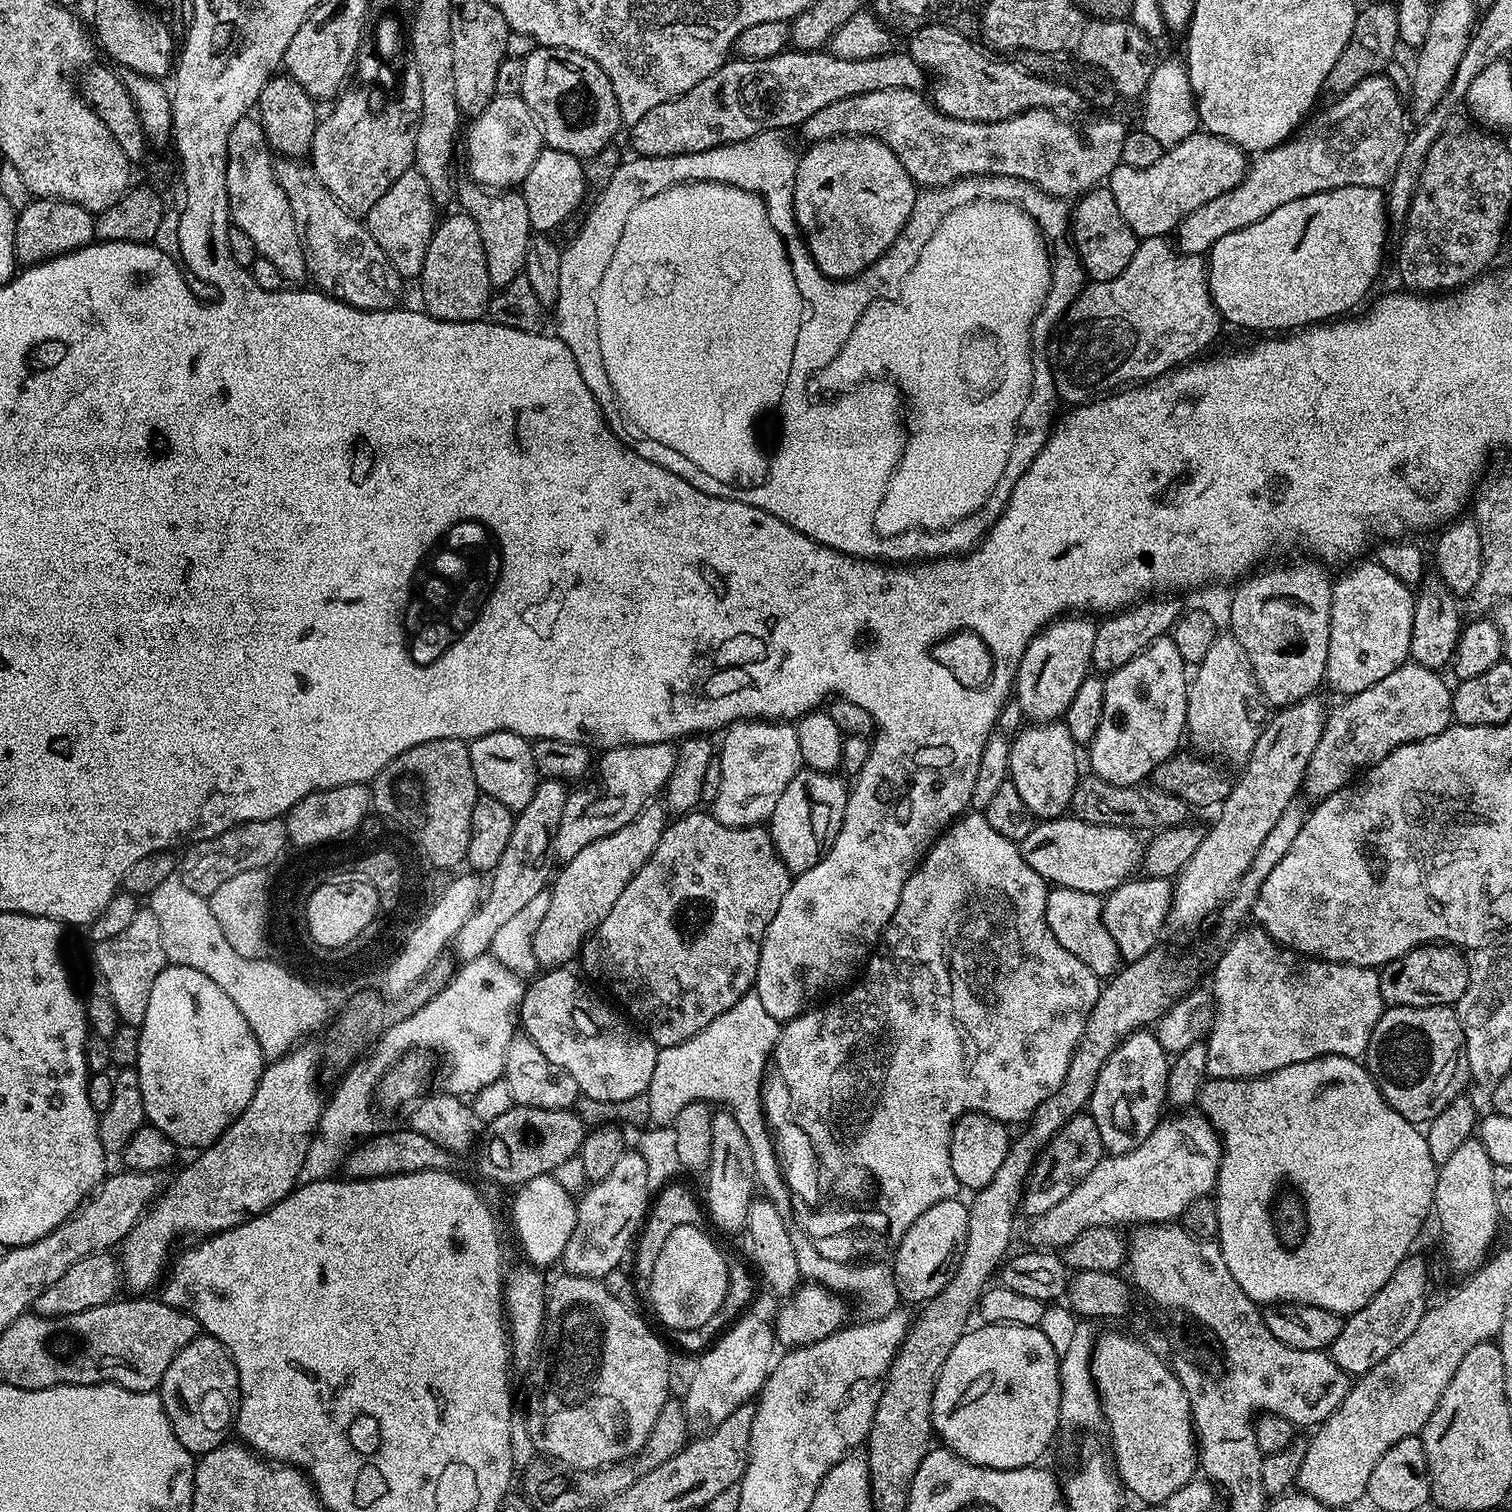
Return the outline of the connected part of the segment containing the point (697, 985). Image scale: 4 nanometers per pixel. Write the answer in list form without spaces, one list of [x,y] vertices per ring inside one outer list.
[[[702,811],[687,812],[669,823],[668,827],[664,829],[658,846],[654,846],[654,854],[650,854],[650,858],[646,858],[646,866],[642,866],[642,870],[638,870],[638,874],[634,874],[634,878],[630,878],[630,882],[626,882],[626,890],[622,890],[618,902],[614,902],[614,907],[610,909],[610,914],[606,914],[606,918],[602,918],[600,925],[584,941],[584,946],[578,957],[578,964],[584,967],[583,975],[585,977],[593,976],[598,983],[605,984],[609,988],[616,995],[617,1002],[615,1001],[615,1003],[639,1025],[645,1036],[651,1038],[657,1049],[678,1046],[678,1042],[686,1042],[690,1038],[694,1038],[694,1034],[698,1034],[698,1030],[702,1030],[706,1026],[710,1026],[710,1022],[714,1022],[714,1018],[718,1018],[718,1014],[730,1010],[730,1006],[738,1003],[747,992],[753,991],[760,961],[760,947],[764,941],[766,930],[770,926],[770,918],[774,918],[774,914],[778,914],[778,906],[782,906],[782,898],[786,898],[786,890],[794,879],[793,873],[788,871],[788,867],[784,865],[782,858],[777,854],[772,841],[772,833],[767,827],[731,828],[722,826],[722,822],[713,818],[711,811]]]

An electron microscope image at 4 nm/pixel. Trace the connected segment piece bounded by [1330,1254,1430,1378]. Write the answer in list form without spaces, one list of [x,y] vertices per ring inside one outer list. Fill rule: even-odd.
[[[1409,1254],[1407,1258],[1390,1274],[1386,1286],[1370,1298],[1366,1306],[1351,1313],[1344,1320],[1344,1328],[1334,1338],[1330,1355],[1332,1360],[1349,1377],[1359,1378],[1382,1362],[1386,1354],[1394,1354],[1414,1330],[1418,1330],[1418,1322],[1422,1322],[1425,1312],[1430,1307],[1428,1300],[1428,1264],[1417,1254]]]

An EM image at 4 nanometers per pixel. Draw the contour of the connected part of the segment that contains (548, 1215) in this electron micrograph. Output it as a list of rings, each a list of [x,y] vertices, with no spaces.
[[[555,1175],[530,1178],[530,1182],[519,1185],[516,1197],[512,1200],[512,1228],[528,1255],[527,1263],[532,1266],[552,1264],[561,1259],[566,1250],[566,1242],[570,1242],[570,1230],[574,1230],[576,1221],[576,1205],[573,1193],[558,1182]]]

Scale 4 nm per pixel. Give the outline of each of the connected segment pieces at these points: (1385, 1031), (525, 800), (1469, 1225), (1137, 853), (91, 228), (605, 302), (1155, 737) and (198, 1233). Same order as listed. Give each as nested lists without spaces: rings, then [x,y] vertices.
[[[1439,1004],[1438,1006],[1398,1006],[1385,1007],[1370,1034],[1366,1053],[1366,1067],[1368,1073],[1376,1079],[1380,1093],[1385,1102],[1402,1118],[1417,1126],[1424,1126],[1431,1122],[1450,1102],[1465,1091],[1464,1083],[1469,1083],[1470,1073],[1466,1058],[1466,1038],[1462,1034],[1462,1026],[1456,1017],[1456,1009],[1452,1006]]]
[[[495,732],[468,744],[470,770],[474,770],[474,782],[483,795],[502,802],[513,814],[523,810],[534,798],[538,773],[534,766],[531,743],[513,732]]]
[[[1473,1138],[1462,1142],[1458,1151],[1445,1164],[1439,1165],[1436,1173],[1434,1220],[1436,1216],[1444,1235],[1444,1252],[1456,1272],[1471,1274],[1485,1263],[1488,1247],[1496,1236],[1500,1215],[1494,1206],[1492,1165],[1486,1146],[1482,1146],[1478,1138]]]
[[[1065,814],[1041,819],[1034,830],[1019,841],[1018,847],[1026,866],[1049,885],[1107,894],[1129,879],[1135,868],[1137,871],[1141,867],[1146,844],[1136,836],[1139,835],[1130,828],[1087,824],[1085,820],[1077,820],[1075,815]]]
[[[33,198],[26,207],[17,211],[14,250],[21,265],[41,264],[43,260],[84,248],[95,240],[95,215],[74,202]]]
[[[689,180],[687,184],[675,184],[662,190],[662,194],[654,194],[654,198],[638,202],[634,210],[630,210],[630,218],[626,218],[622,238],[618,238],[618,246],[614,246],[614,258],[610,258],[610,266],[606,266],[606,274],[602,274],[602,282],[598,282],[596,291],[598,350],[602,350],[602,366],[606,366],[613,397],[627,423],[632,423],[639,435],[654,438],[654,442],[662,442],[662,446],[670,446],[670,450],[678,450],[678,454],[694,462],[694,466],[710,474],[710,478],[737,490],[758,488],[767,478],[769,457],[766,452],[764,456],[756,441],[756,419],[771,408],[773,411],[780,403],[786,390],[798,330],[805,315],[804,299],[798,290],[798,282],[794,282],[788,249],[780,232],[770,226],[764,199],[755,192],[713,180]]]
[[[1171,635],[1151,640],[1126,666],[1107,673],[1104,681],[1102,720],[1092,743],[1087,745],[1091,771],[1106,782],[1130,786],[1147,781],[1154,766],[1177,755],[1176,748],[1186,736],[1186,702],[1188,701],[1189,673],[1178,646]]]
[[[304,1042],[299,1046],[292,1049],[280,1060],[271,1061],[265,1067],[262,1078],[258,1082],[258,1090],[254,1094],[254,1098],[250,1098],[250,1106],[246,1106],[246,1110],[242,1110],[242,1114],[238,1114],[238,1118],[225,1130],[225,1132],[220,1135],[215,1142],[208,1145],[207,1148],[203,1149],[199,1153],[200,1156],[197,1158],[193,1164],[188,1164],[176,1177],[172,1180],[172,1185],[165,1187],[161,1191],[160,1195],[157,1196],[156,1200],[153,1202],[152,1207],[140,1217],[135,1226],[130,1230],[127,1237],[124,1239],[124,1243],[119,1245],[118,1248],[118,1263],[122,1273],[122,1284],[125,1289],[129,1288],[129,1293],[132,1294],[144,1294],[147,1288],[152,1288],[161,1283],[162,1277],[166,1272],[166,1265],[169,1263],[168,1260],[168,1247],[175,1242],[176,1236],[180,1236],[183,1232],[189,1232],[190,1235],[196,1236],[195,1238],[207,1238],[217,1232],[225,1232],[230,1230],[234,1226],[239,1224],[245,1224],[247,1220],[254,1219],[258,1214],[262,1214],[267,1210],[267,1208],[273,1208],[276,1203],[282,1198],[286,1198],[292,1189],[297,1187],[296,1179],[298,1178],[298,1172],[302,1167],[302,1160],[306,1156],[311,1140],[317,1133],[317,1128],[319,1126],[320,1115],[322,1115],[325,1107],[325,1097],[320,1097],[320,1088],[316,1085],[316,1071],[320,1068],[320,1060],[322,1064],[322,1052],[319,1052],[314,1045],[308,1044],[312,1042]]]

